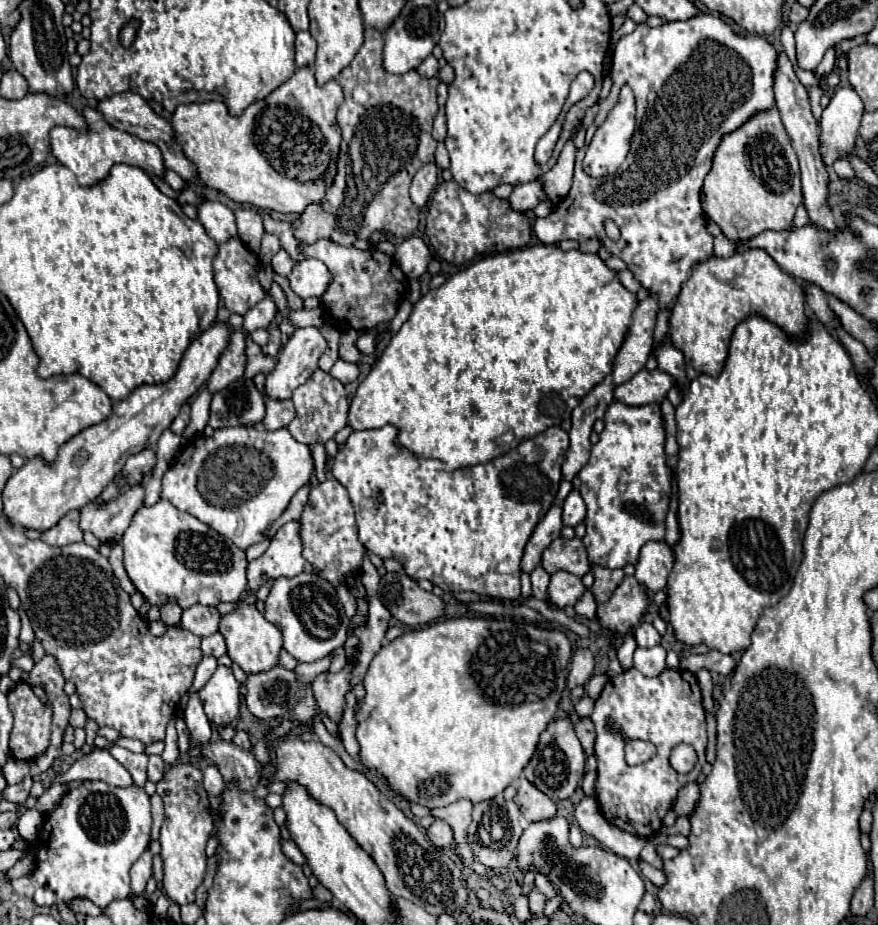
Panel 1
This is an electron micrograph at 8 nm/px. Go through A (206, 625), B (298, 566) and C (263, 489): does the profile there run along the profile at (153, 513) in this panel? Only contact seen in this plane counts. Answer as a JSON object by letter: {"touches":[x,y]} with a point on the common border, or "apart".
{"A":{"touches":[200,604]},"B":{"touches":[246,575]},"C":{"touches":[204,522]}}

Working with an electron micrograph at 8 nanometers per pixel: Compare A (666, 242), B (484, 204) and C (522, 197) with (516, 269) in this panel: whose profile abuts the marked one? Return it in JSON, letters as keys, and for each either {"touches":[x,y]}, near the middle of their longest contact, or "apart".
{"A":{"touches":[547,244]},"B":{"touches":[498,253]},"C":"apart"}

